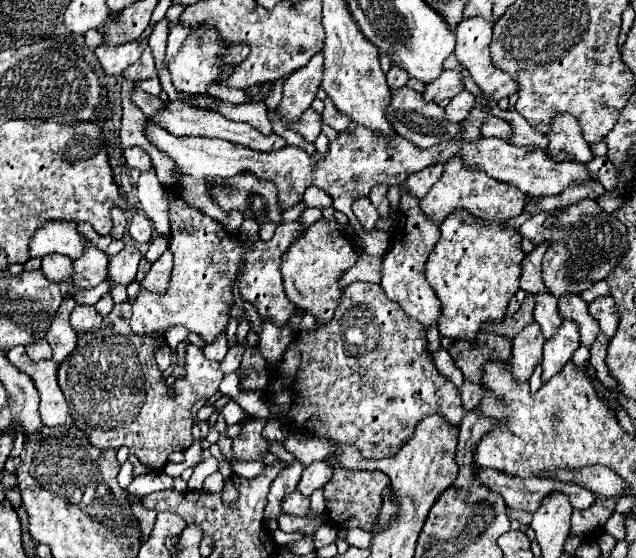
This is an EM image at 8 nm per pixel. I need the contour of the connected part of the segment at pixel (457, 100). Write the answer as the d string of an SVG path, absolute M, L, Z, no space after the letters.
M462 90L446 106L446 118L452 122L460 122L468 114L468 108L472 108L472 104L474 104L474 94Z

